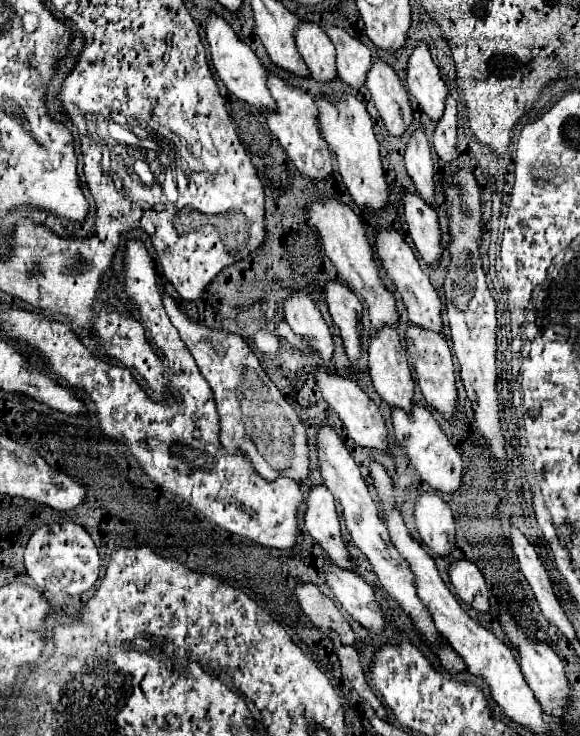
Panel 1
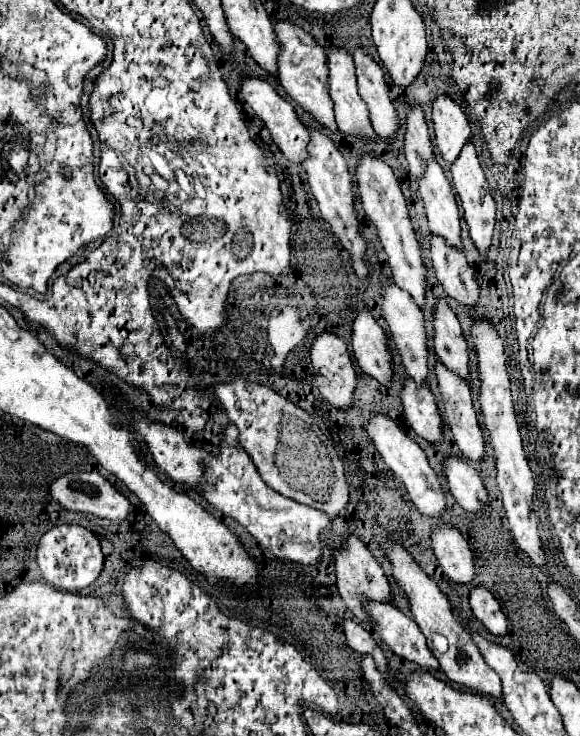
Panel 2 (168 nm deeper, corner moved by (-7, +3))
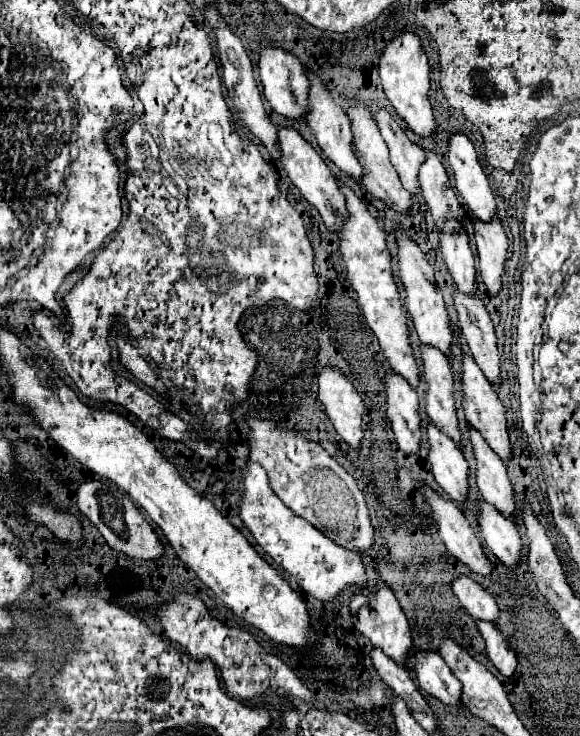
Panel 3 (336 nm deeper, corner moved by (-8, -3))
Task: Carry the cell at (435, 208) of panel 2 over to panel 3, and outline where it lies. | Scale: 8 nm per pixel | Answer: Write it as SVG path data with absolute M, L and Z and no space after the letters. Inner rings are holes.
M448 220L444 228L440 230L442 238L442 256L448 266L450 276L454 278L454 286L458 292L466 296L478 294L478 282L476 282L476 268L474 268L474 256L468 246L468 236L464 230L460 234L452 234L460 226L458 220Z

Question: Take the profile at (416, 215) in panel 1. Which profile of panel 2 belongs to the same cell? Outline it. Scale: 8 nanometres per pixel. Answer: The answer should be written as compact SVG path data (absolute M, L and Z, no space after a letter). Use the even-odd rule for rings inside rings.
M431 234L431 262L435 276L447 296L465 306L475 306L479 298L479 286L473 278L473 268L467 264L463 252L449 246L441 236Z

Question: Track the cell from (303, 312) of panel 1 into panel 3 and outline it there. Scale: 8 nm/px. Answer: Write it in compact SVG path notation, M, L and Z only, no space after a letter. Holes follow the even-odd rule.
M328 366L318 376L318 386L320 386L318 398L324 404L326 414L330 416L330 422L334 424L334 430L340 434L340 438L350 448L358 450L364 438L364 430L362 430L364 400L362 396L356 392L350 380L332 366Z

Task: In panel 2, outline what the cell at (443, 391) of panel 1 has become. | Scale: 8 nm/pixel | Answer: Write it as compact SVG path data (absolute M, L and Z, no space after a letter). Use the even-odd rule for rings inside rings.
M441 360L435 362L435 378L445 404L445 418L453 432L455 444L465 458L477 462L485 456L485 440L471 402L469 384Z

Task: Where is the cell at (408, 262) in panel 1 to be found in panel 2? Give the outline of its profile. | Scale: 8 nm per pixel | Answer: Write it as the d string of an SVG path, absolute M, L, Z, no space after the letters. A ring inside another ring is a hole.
M437 298L433 308L433 350L437 358L463 378L469 378L469 348L459 320L445 298Z

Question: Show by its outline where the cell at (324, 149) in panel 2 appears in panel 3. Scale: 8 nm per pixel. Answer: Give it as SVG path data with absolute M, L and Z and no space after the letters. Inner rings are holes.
M340 186L340 190L348 196L346 208L350 212L348 220L344 222L344 226L338 234L340 236L338 246L340 246L340 252L344 256L344 264L348 270L348 282L358 294L366 324L376 334L390 368L416 390L418 382L420 382L420 370L418 370L416 358L414 358L412 348L410 348L406 310L400 302L400 292L398 292L398 286L394 282L394 276L392 276L392 264L390 264L392 256L390 256L390 250L386 246L386 236L384 236L382 228L378 226L378 222L374 220L374 216L366 210L364 202L360 198L356 198L350 188Z

